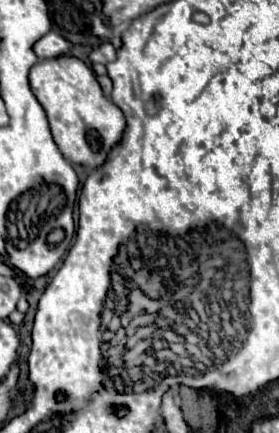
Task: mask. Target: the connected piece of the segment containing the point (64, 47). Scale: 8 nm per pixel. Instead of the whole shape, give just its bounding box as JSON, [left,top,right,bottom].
[35,32,71,60]

